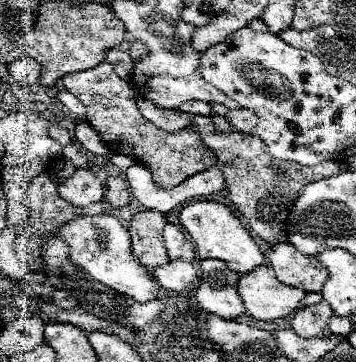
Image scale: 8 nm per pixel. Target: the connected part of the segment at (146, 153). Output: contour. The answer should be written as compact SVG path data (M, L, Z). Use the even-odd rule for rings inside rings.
M107 61L99 63L97 67L89 71L69 73L61 79L61 83L67 91L79 97L79 101L85 105L89 125L109 145L111 153L123 153L135 159L137 163L143 163L151 171L157 187L171 189L179 185L181 181L185 181L187 177L217 165L215 153L201 143L197 133L189 129L167 133L155 127L153 123L149 123L135 105L137 93L133 89L133 83L127 79L121 79Z

